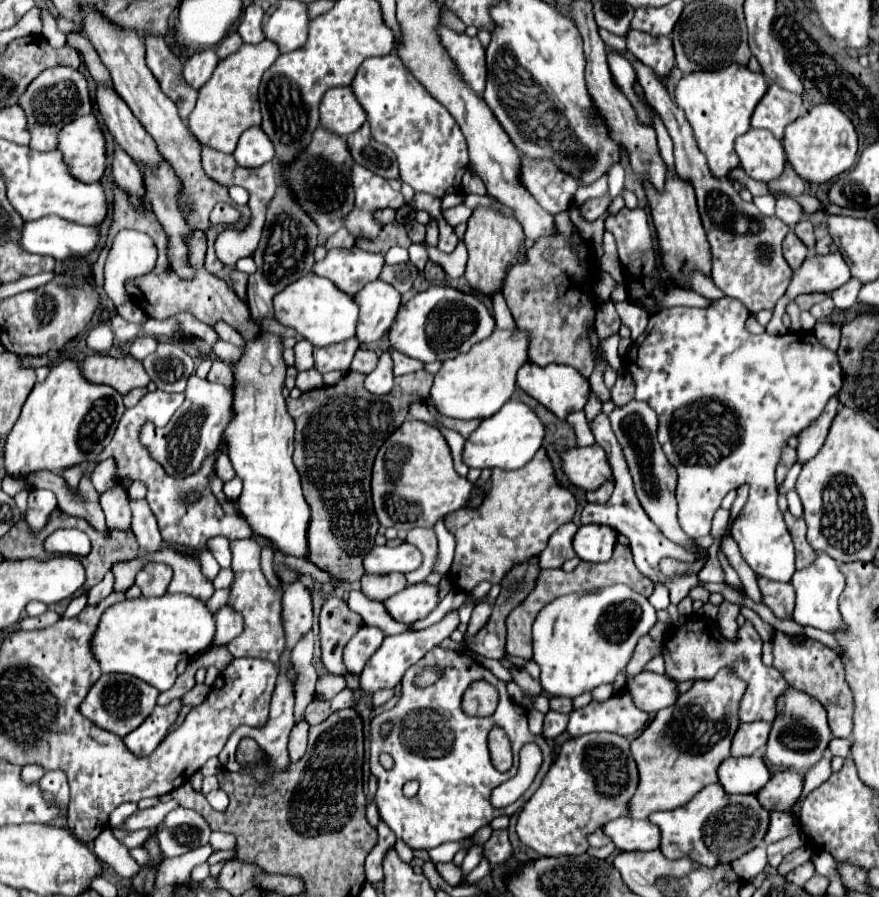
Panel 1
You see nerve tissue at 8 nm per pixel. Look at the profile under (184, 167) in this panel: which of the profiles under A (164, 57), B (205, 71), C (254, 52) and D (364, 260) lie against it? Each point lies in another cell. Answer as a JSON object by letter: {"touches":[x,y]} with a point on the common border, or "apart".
{"A":{"touches":[159,85]},"B":"apart","C":{"touches":[191,135]},"D":"apart"}

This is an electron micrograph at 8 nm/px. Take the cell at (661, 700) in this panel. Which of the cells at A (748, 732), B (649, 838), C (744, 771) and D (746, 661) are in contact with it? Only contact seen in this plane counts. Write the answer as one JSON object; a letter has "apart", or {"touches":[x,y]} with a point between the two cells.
{"A":"apart","B":"apart","C":"apart","D":{"touches":[672,678]}}

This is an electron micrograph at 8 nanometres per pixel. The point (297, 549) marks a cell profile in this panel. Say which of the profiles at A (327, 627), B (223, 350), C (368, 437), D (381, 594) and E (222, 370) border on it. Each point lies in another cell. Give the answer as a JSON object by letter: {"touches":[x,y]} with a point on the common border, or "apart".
{"A":"apart","B":{"touches":[239,359]},"C":{"touches":[299,478]},"D":"apart","E":{"touches":[233,373]}}

